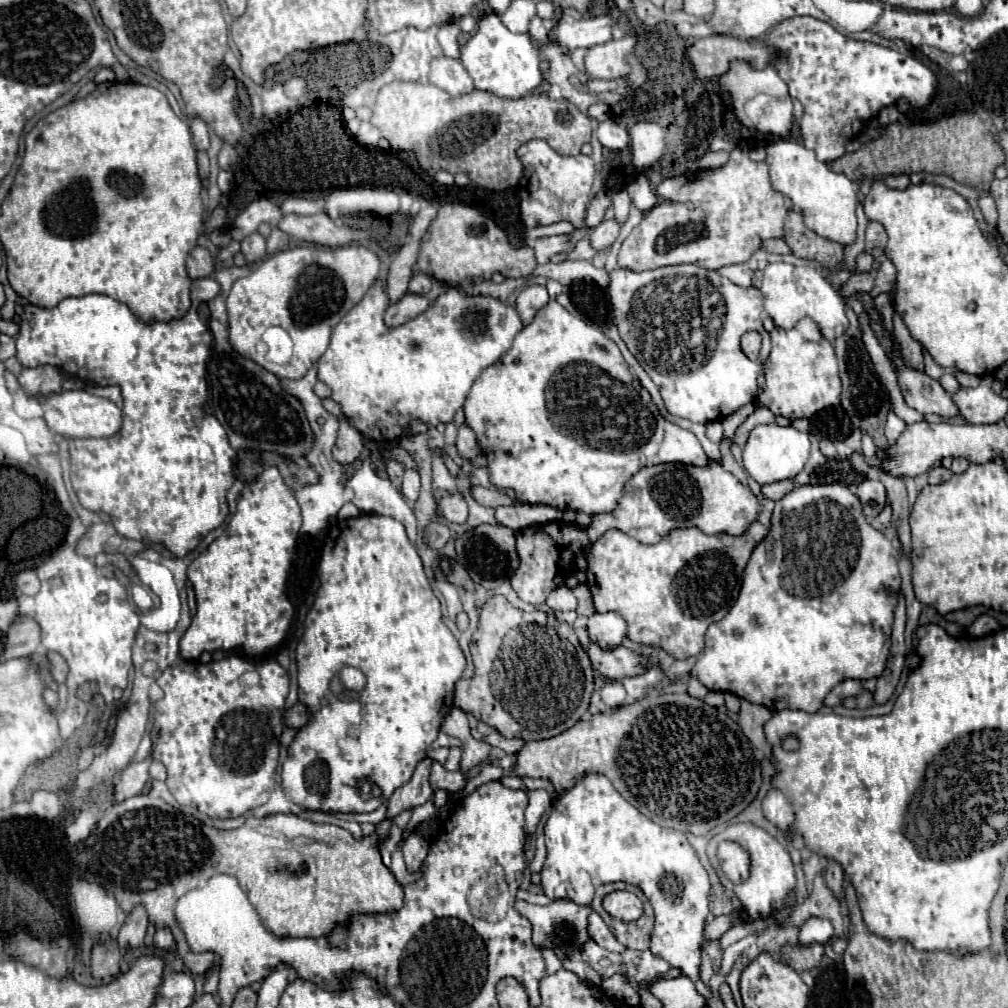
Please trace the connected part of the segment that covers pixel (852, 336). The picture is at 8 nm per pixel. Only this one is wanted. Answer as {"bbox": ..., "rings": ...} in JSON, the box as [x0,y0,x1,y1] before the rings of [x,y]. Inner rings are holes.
{"bbox":[836,307,890,449],"rings":[[[846,307],[846,315],[848,315],[850,325],[836,343],[836,357],[840,361],[840,377],[842,377],[842,407],[850,415],[852,425],[866,431],[874,439],[874,443],[884,449],[884,447],[888,447],[888,441],[884,437],[884,423],[886,423],[886,415],[890,411],[888,391],[880,383],[878,373],[870,361],[870,355],[864,351],[864,345],[860,341],[856,313],[850,307]]]}

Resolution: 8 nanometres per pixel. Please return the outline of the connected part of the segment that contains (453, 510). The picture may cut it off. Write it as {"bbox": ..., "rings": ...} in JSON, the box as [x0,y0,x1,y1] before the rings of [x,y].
{"bbox":[438,493,468,525],"rings":[[[452,493],[452,495],[440,497],[438,507],[440,507],[440,515],[444,519],[448,519],[450,523],[462,525],[468,521],[468,505],[466,505],[462,493]]]}

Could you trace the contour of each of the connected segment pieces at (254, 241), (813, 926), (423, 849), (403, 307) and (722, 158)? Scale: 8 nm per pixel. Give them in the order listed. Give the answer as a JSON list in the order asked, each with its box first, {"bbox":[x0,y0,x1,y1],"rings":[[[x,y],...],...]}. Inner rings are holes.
[{"bbox":[242,233,266,263],"rings":[[[252,233],[246,239],[242,239],[242,253],[246,257],[246,263],[256,263],[266,255],[266,239],[260,233]]]},{"bbox":[798,917,834,945],"rings":[[[810,917],[798,931],[800,945],[814,945],[814,943],[826,945],[832,935],[834,935],[832,923],[822,917]]]},{"bbox":[402,835,428,873],"rings":[[[410,835],[402,847],[402,853],[404,853],[404,861],[406,861],[406,869],[410,873],[416,873],[420,871],[420,865],[422,861],[426,859],[426,853],[428,853],[428,843],[420,837],[420,835]]]},{"bbox":[384,293,430,327],"rings":[[[408,293],[402,301],[390,305],[390,307],[386,309],[386,313],[384,313],[384,323],[386,323],[388,327],[404,325],[404,323],[408,323],[410,319],[418,317],[420,313],[424,313],[428,307],[430,307],[430,301],[428,301],[426,297]]]},{"bbox":[698,151,728,169],"rings":[[[708,151],[704,157],[700,157],[698,167],[702,167],[702,169],[714,169],[714,167],[724,165],[726,161],[728,161],[728,153],[726,151],[716,151],[716,153]]]}]

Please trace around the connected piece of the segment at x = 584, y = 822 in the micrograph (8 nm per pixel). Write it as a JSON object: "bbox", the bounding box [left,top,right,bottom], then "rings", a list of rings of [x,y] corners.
{"bbox":[542,773,710,998],"rings":[[[590,773],[580,783],[576,783],[570,791],[562,793],[552,807],[552,815],[546,821],[544,835],[546,835],[546,847],[548,857],[542,867],[542,887],[544,893],[550,899],[572,899],[580,905],[590,905],[594,897],[594,889],[602,883],[614,883],[624,881],[630,885],[638,885],[646,899],[652,903],[656,913],[654,933],[650,951],[664,961],[668,961],[672,967],[680,969],[682,975],[690,977],[694,981],[697,991],[710,998],[710,989],[700,981],[700,943],[702,943],[702,931],[704,931],[704,919],[708,915],[708,891],[710,891],[710,879],[706,869],[696,857],[696,851],[688,843],[686,835],[676,829],[666,829],[644,817],[634,805],[624,801],[620,793],[612,787],[608,777],[600,773]]]}

